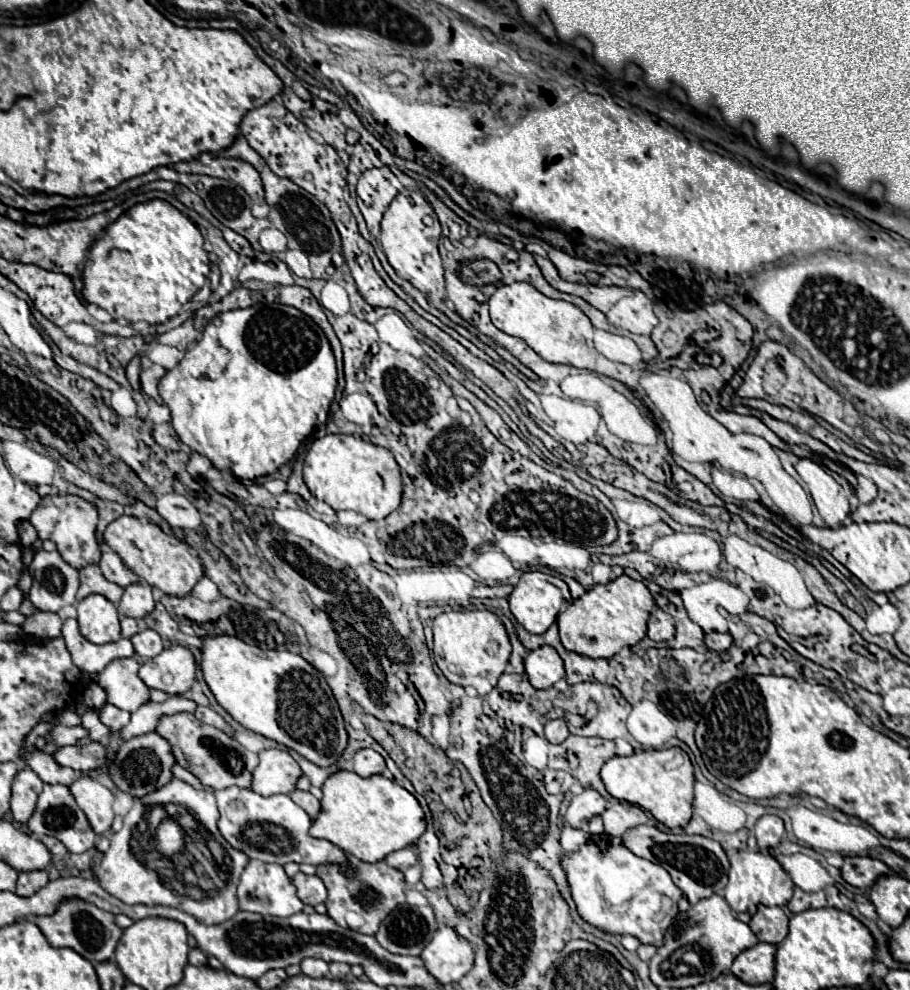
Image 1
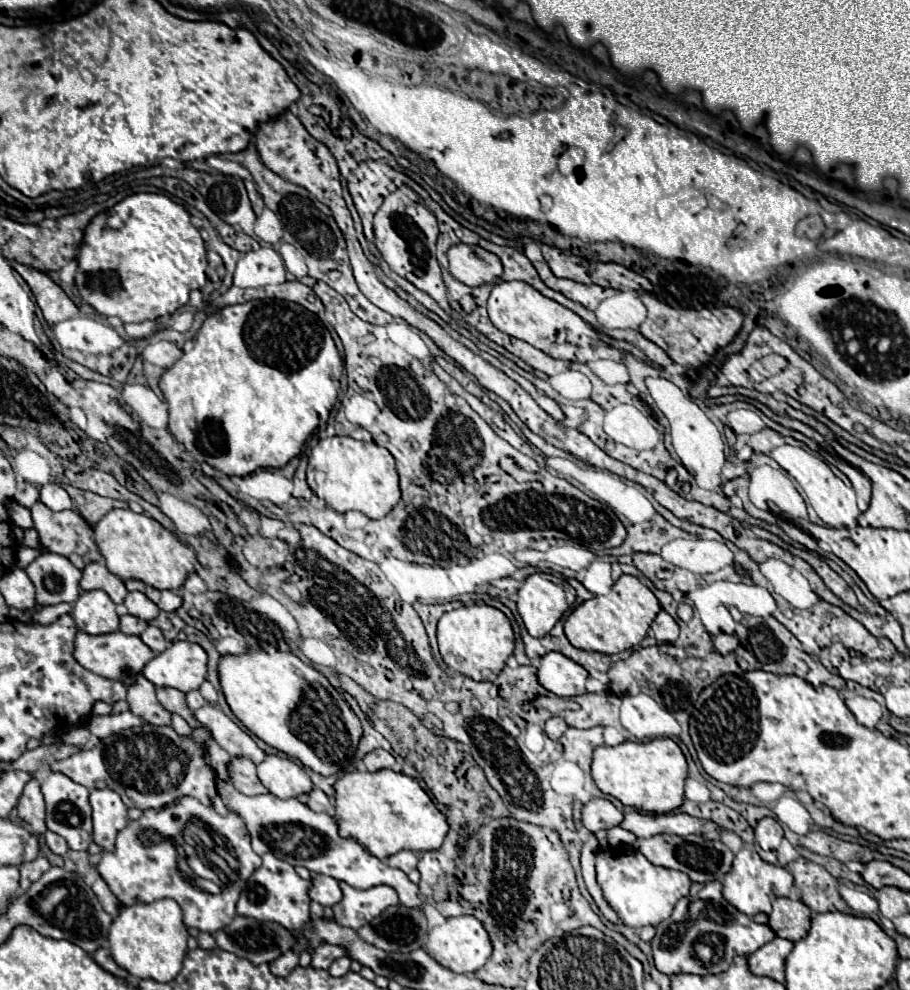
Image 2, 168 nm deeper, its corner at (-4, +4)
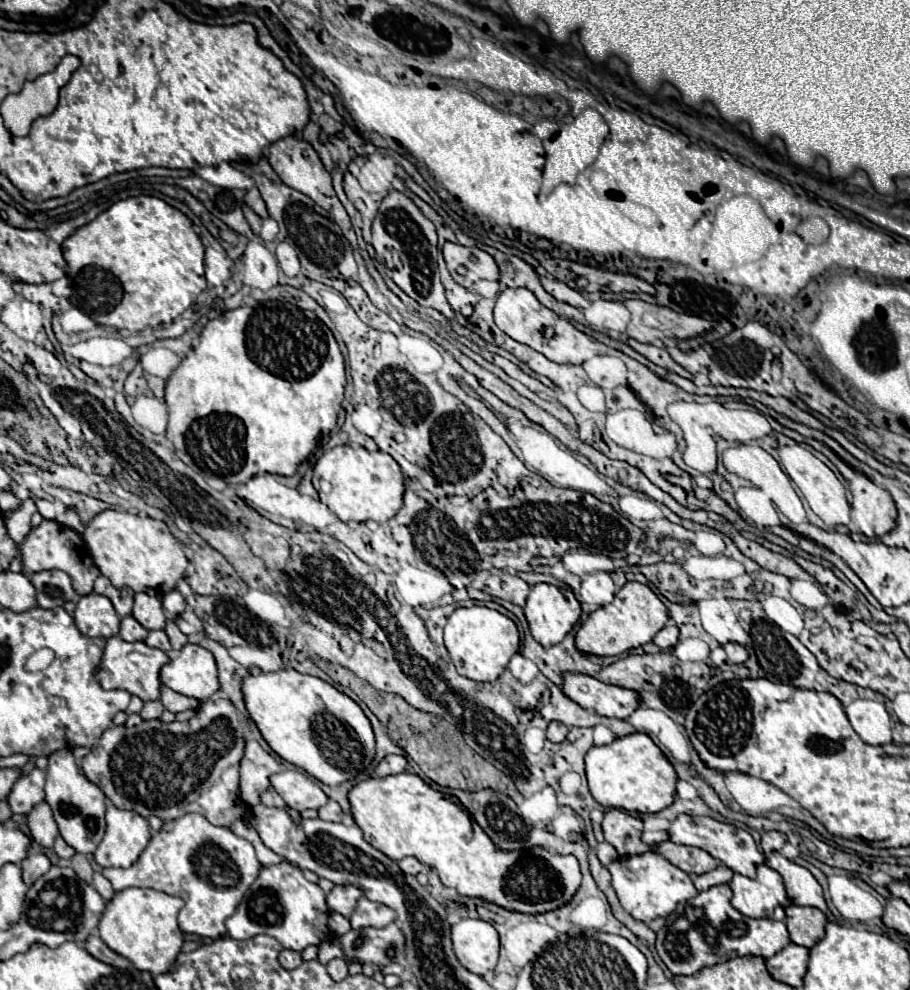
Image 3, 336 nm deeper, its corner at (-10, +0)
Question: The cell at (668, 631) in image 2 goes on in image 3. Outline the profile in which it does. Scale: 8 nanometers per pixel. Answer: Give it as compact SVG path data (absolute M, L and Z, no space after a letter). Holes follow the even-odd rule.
M667 624L663 630L659 630L653 638L653 642L659 646L659 648L673 648L679 640L679 628L675 624Z

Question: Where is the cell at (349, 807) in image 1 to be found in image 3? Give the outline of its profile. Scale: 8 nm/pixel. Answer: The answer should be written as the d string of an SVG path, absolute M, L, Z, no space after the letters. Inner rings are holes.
M401 772L395 776L363 780L349 790L349 802L351 802L353 820L363 830L363 834L365 834L367 842L371 842L371 846L375 846L377 850L387 854L391 860L401 860L405 856L419 858L419 862L423 862L439 872L439 878L445 886L455 888L461 896L487 898L489 902L507 906L509 910L537 914L537 912L555 910L555 908L563 906L565 902L569 902L581 884L579 862L571 856L557 856L557 854L549 854L545 850L537 850L535 862L533 862L529 852L503 854L501 850L495 850L495 846L487 838L487 834L483 834L483 830L479 830L477 824L473 826L469 812L461 804L451 802L445 794L427 786L413 772Z

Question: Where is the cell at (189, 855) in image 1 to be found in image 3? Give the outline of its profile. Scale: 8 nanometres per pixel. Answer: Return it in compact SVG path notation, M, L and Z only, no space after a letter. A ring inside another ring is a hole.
M185 814L163 822L161 830L151 834L147 848L133 866L127 870L103 868L103 876L117 892L133 886L147 886L179 896L185 902L179 928L215 940L227 936L225 920L235 914L243 894L259 876L259 870L261 862L257 860L251 842L235 836L229 828L213 826L201 814Z

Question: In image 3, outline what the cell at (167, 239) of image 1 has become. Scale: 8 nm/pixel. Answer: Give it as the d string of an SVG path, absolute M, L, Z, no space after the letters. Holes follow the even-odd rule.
M155 196L119 200L67 238L67 242L63 242L63 256L67 260L67 276L73 288L71 302L87 312L97 324L117 330L129 328L141 332L145 328L155 328L161 322L171 322L207 288L207 280L203 276L205 246L195 234L191 220L181 210Z

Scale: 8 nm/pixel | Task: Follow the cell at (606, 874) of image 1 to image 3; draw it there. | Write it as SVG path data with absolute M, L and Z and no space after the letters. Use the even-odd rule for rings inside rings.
M655 852L615 860L607 866L607 870L611 872L611 884L625 912L629 912L635 920L641 920L645 924L649 924L655 918L669 916L681 902L695 898L697 894L691 876L679 870L677 866L671 866L665 858L659 858L659 854Z

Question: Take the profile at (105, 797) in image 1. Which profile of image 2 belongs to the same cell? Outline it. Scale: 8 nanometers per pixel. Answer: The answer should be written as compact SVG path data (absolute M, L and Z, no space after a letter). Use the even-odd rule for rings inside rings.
M91 790L93 806L93 842L103 850L115 850L115 836L121 832L129 818L127 806L121 802L119 794L113 790Z

